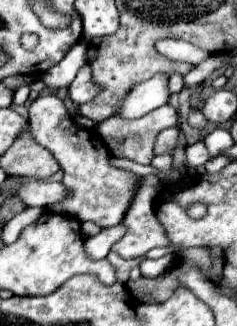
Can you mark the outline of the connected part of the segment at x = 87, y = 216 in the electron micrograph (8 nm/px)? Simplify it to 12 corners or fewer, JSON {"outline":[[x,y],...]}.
{"outline":[[54,94],[30,104],[32,138],[64,170],[49,210],[100,228],[128,210],[138,176],[110,166],[96,130]]}

